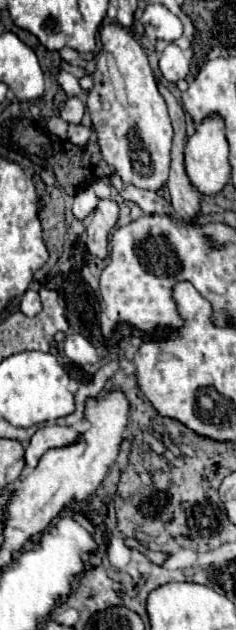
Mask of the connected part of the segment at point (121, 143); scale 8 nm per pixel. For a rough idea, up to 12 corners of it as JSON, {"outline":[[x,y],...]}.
{"outline":[[105,24],[87,110],[123,184],[159,192],[173,128],[145,50]]}

